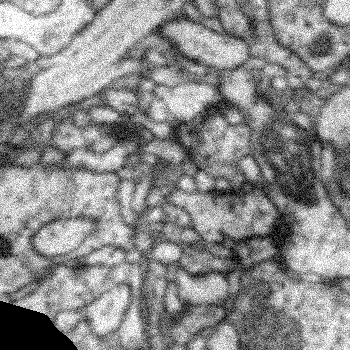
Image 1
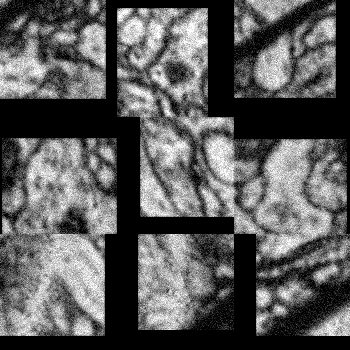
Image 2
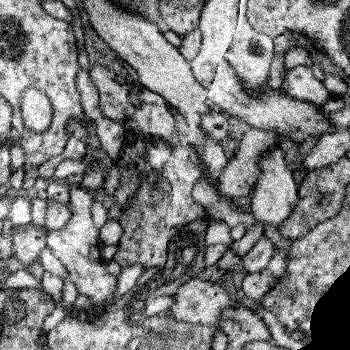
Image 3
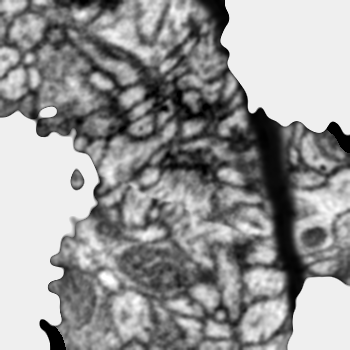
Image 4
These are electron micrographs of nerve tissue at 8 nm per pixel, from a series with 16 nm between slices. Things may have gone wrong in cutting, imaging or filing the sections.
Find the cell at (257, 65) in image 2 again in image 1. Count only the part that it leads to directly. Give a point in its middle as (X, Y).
(226, 52)

